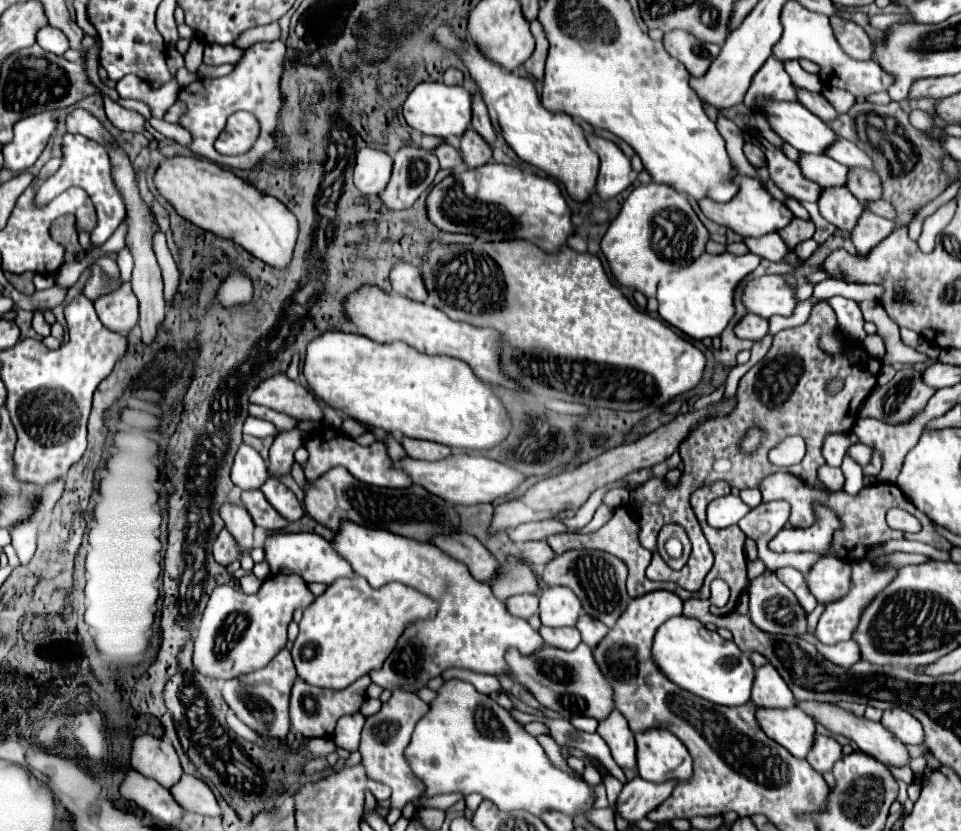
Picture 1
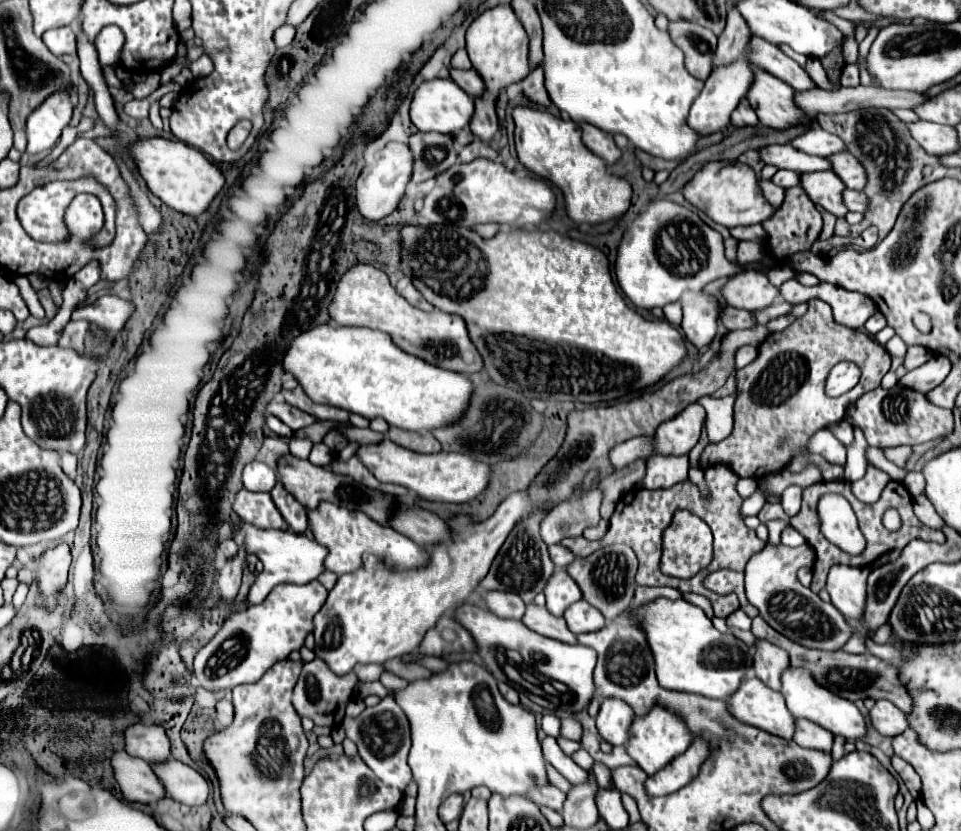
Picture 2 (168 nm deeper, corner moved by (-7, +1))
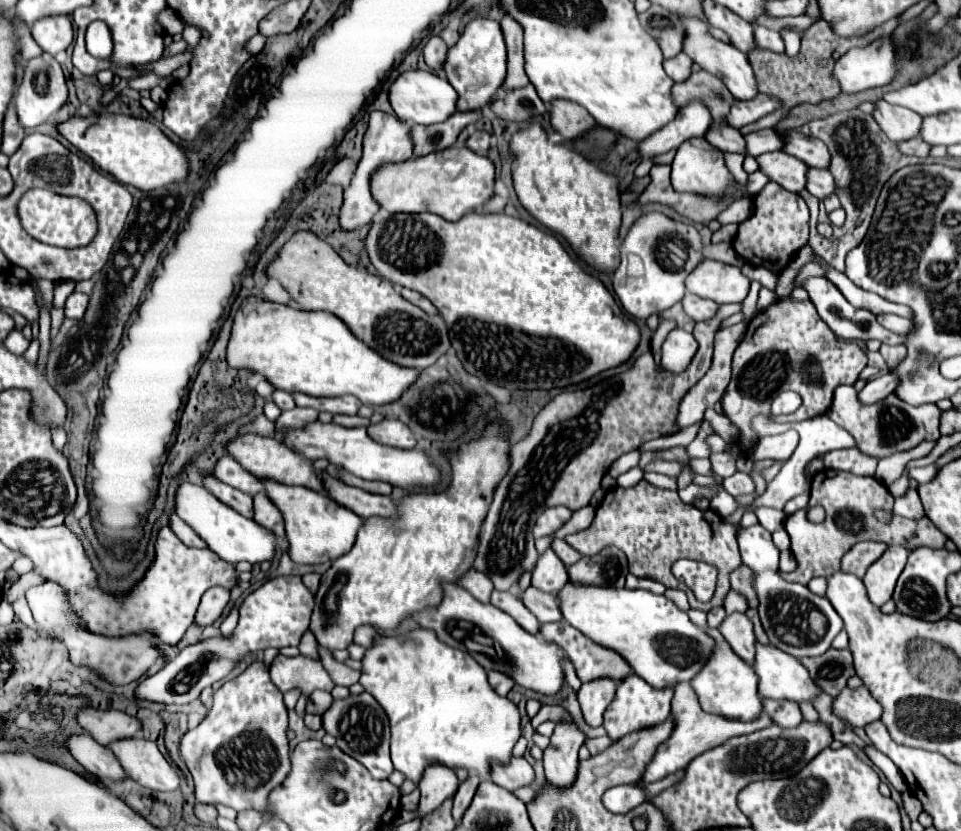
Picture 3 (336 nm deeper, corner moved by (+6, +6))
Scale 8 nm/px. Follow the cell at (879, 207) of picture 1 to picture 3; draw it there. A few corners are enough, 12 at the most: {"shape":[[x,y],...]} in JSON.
{"shape":[[809,168],[807,190],[819,200],[835,194],[831,172]]}

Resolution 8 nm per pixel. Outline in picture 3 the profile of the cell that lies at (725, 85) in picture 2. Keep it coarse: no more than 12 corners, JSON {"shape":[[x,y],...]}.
{"shape":[[695,98],[657,134],[641,142],[643,158],[679,148],[711,126],[707,104]]}

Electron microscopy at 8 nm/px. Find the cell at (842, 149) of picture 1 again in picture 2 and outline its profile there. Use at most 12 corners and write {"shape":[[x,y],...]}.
{"shape":[[812,127],[790,141],[808,155],[846,151],[840,137]]}

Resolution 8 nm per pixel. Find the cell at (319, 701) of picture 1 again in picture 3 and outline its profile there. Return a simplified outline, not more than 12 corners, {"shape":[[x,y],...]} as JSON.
{"shape":[[279,654],[271,680],[283,694],[335,688],[323,664]]}

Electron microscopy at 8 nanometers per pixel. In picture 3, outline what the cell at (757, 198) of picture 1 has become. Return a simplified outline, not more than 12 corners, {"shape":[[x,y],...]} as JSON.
{"shape":[[705,138],[681,144],[671,186],[707,198],[733,198],[723,152]]}

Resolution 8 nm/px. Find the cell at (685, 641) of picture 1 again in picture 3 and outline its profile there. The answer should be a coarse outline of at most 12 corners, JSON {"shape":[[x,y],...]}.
{"shape":[[573,586],[565,620],[653,688],[715,650],[665,594]]}

